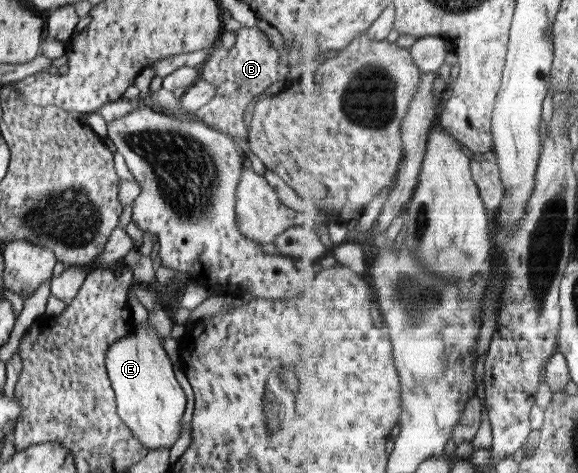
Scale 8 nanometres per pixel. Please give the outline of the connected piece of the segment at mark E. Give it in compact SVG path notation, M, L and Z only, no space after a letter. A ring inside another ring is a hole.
M154 324L134 326L131 332L108 348L105 365L113 391L116 412L132 434L148 448L168 448L178 440L186 395L176 380L172 361L164 350Z

